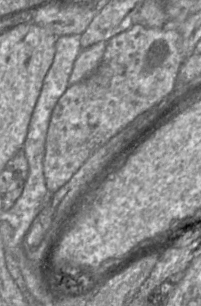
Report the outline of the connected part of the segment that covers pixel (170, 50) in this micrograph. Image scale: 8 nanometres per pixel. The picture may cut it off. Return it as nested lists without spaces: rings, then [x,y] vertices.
[[[137,22],[107,41],[99,67],[82,81],[69,85],[53,109],[43,161],[47,189],[52,193],[56,192],[69,181],[96,149],[106,144],[137,116],[170,94],[176,85],[183,61],[182,36],[174,29],[149,28]]]

